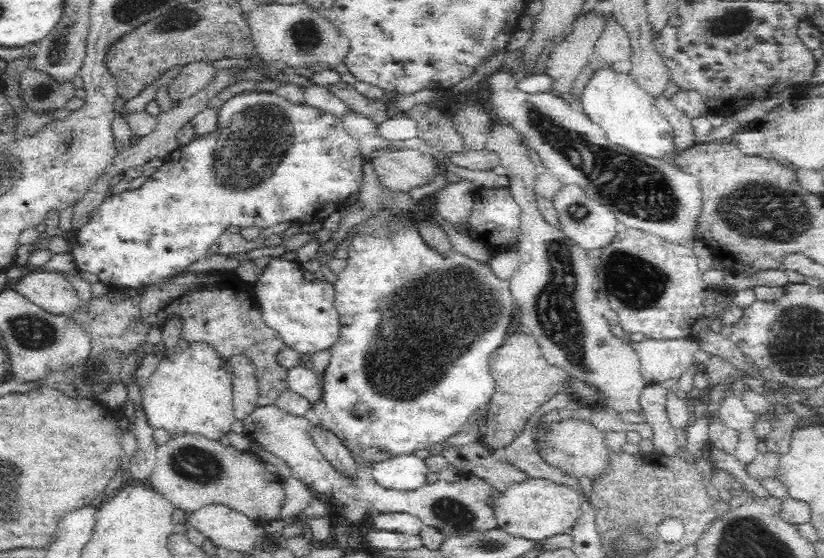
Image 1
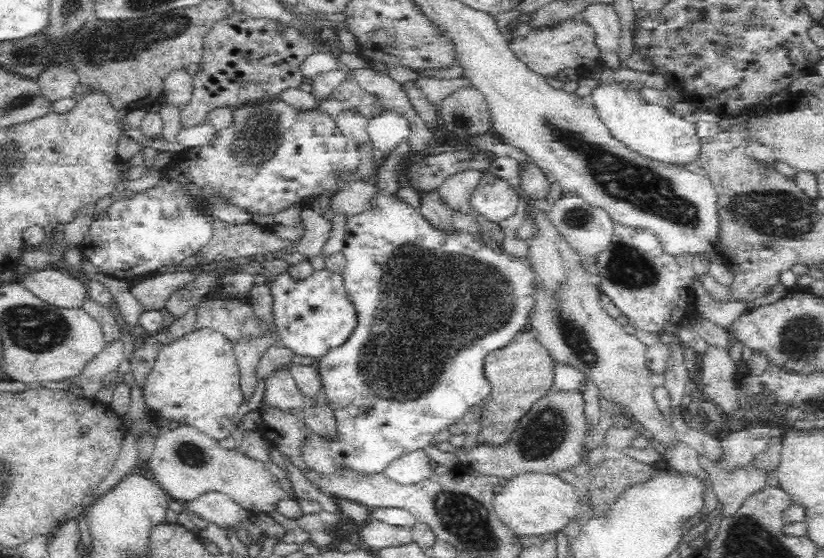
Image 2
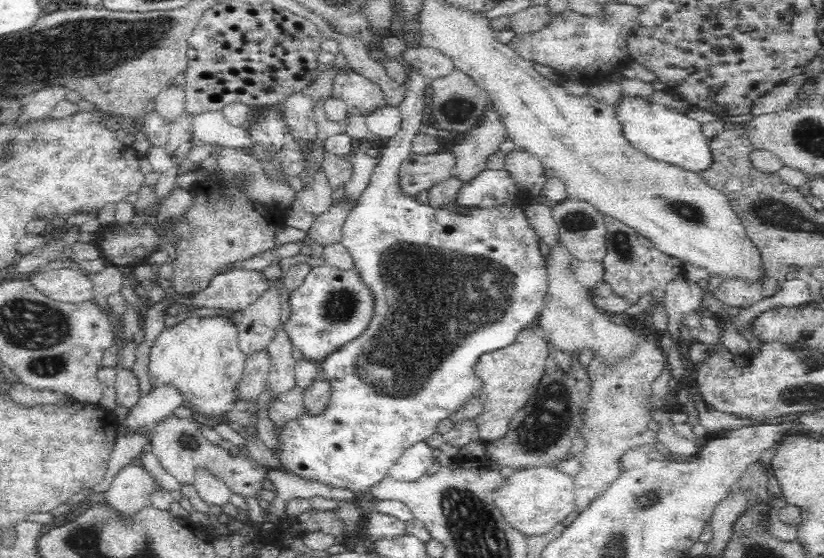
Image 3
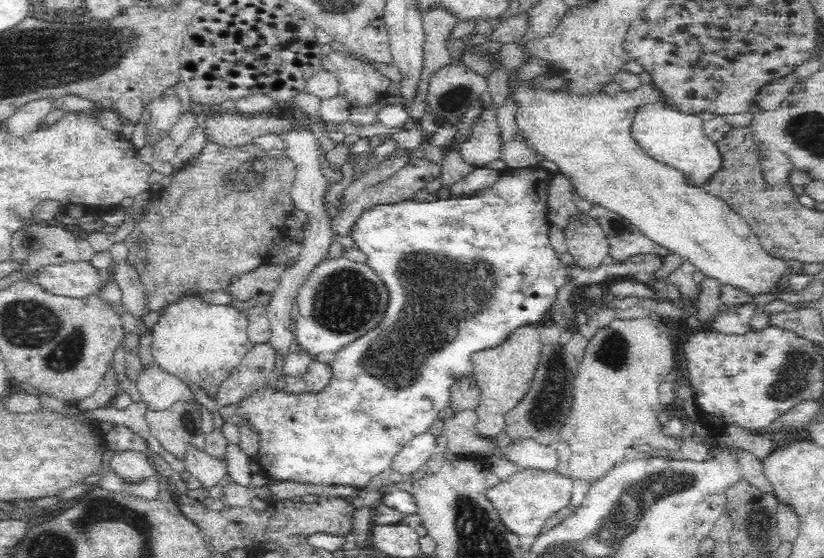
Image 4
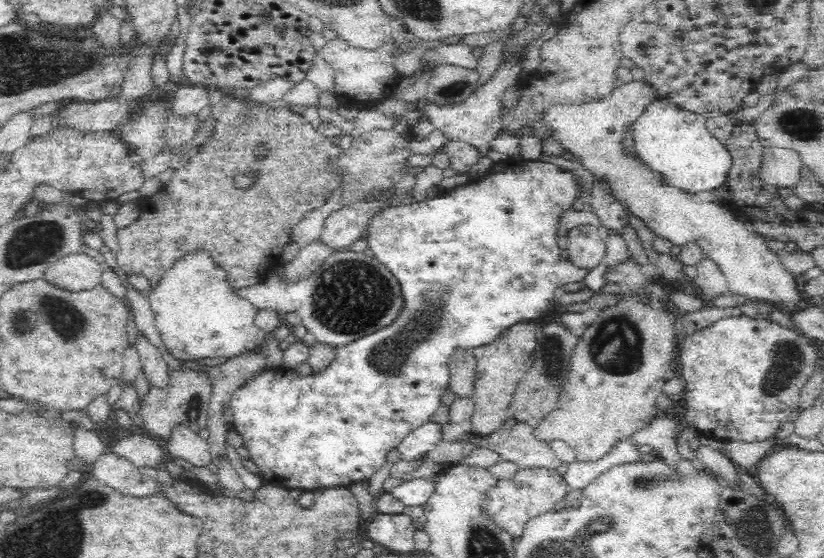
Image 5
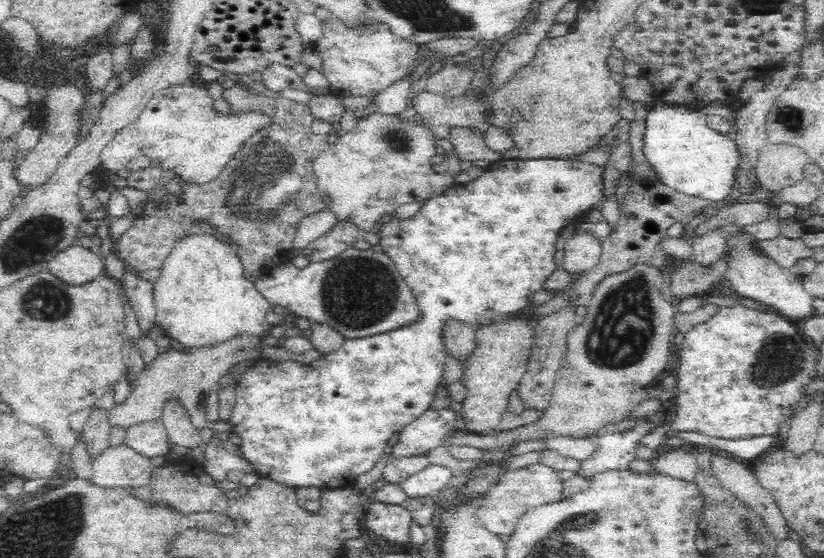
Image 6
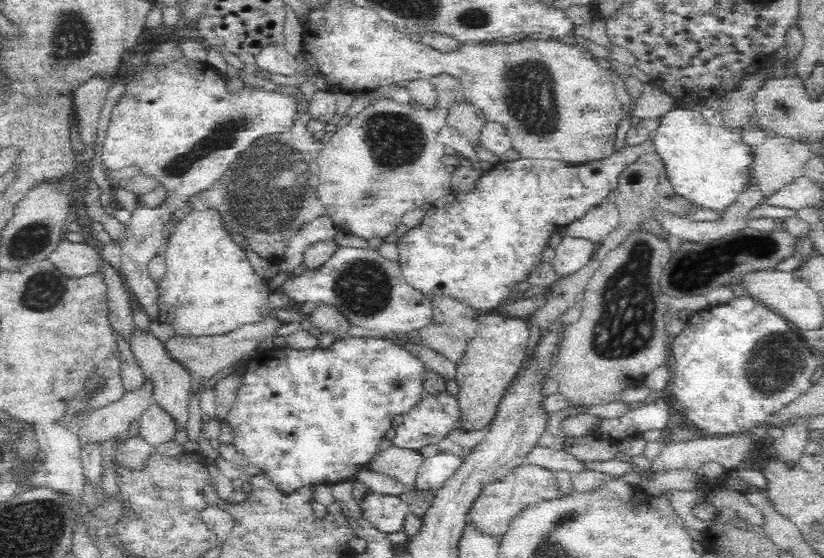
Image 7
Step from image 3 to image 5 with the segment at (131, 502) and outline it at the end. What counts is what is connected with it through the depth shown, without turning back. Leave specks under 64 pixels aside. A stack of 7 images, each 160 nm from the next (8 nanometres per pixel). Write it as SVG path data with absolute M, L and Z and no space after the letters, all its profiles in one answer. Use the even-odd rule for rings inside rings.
M134 431L127 436L116 441L112 452L119 456L124 456L140 468L148 466L149 468L159 467L168 457L164 450L162 438L151 434L142 436L140 432Z

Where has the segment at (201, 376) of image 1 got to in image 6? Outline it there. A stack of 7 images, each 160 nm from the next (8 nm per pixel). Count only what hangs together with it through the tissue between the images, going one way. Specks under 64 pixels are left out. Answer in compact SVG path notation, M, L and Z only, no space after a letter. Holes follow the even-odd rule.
M206 232L188 234L183 236L174 246L174 248L168 253L168 257L164 260L164 265L161 267L161 273L158 276L156 282L154 283L154 306L156 307L156 318L155 324L160 326L170 336L170 338L180 342L180 344L185 347L197 347L198 345L211 345L214 343L219 343L220 341L228 340L233 336L243 335L248 333L248 335L262 335L265 333L267 335L268 331L273 327L270 321L266 318L269 311L271 311L271 304L266 300L266 297L258 291L256 283L250 279L244 277L244 267L242 265L241 259L238 258L236 250L232 250L230 246L226 246L224 242L216 240L212 234L207 234Z

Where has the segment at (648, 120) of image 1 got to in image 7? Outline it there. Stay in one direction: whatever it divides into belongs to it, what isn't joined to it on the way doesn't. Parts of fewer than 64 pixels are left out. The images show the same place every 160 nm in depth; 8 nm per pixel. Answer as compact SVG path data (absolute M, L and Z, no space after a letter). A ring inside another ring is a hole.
M674 108L660 118L660 126L651 138L652 148L656 148L664 159L666 174L675 193L696 208L708 208L720 214L750 188L755 151L744 141L740 130L708 125L700 112Z

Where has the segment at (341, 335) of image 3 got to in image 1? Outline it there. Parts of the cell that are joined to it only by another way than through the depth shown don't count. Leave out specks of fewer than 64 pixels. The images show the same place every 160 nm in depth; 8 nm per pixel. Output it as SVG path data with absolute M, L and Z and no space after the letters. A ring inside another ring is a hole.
M272 257L270 263L264 268L262 274L257 276L257 280L253 284L254 299L255 302L257 303L259 311L261 312L263 322L265 322L266 325L270 326L270 328L274 329L280 335L280 338L284 341L286 347L291 348L296 352L299 352L301 355L302 354L313 355L318 352L322 352L324 350L329 350L330 348L332 348L332 346L334 346L334 344L336 344L336 342L338 342L338 338L340 338L340 313L338 313L338 309L336 309L334 304L335 285L332 284L332 281L328 281L328 279L325 280L314 279L308 281L308 278L305 278L305 276L302 274L302 271L299 269L300 267L301 266L298 262Z

